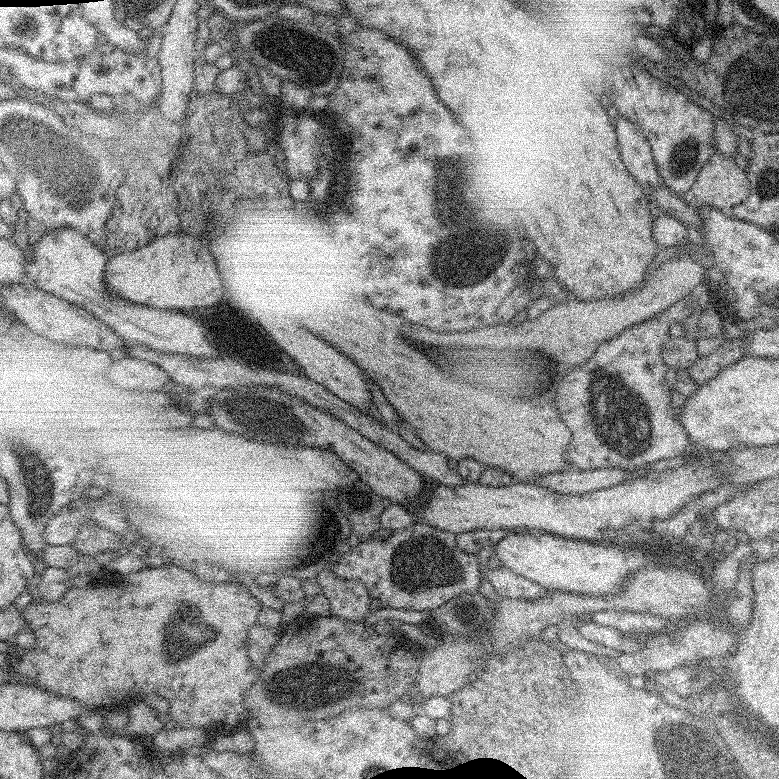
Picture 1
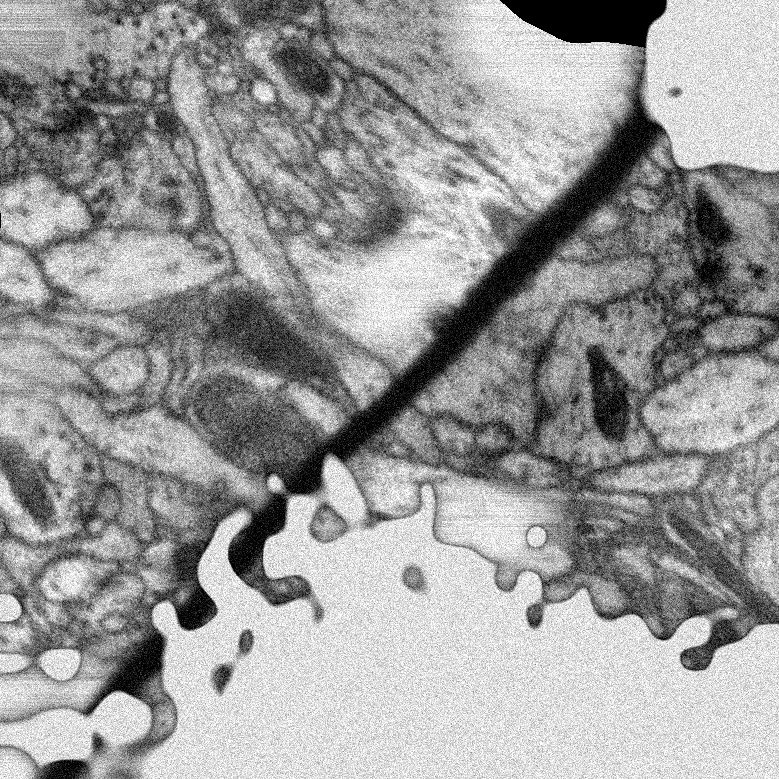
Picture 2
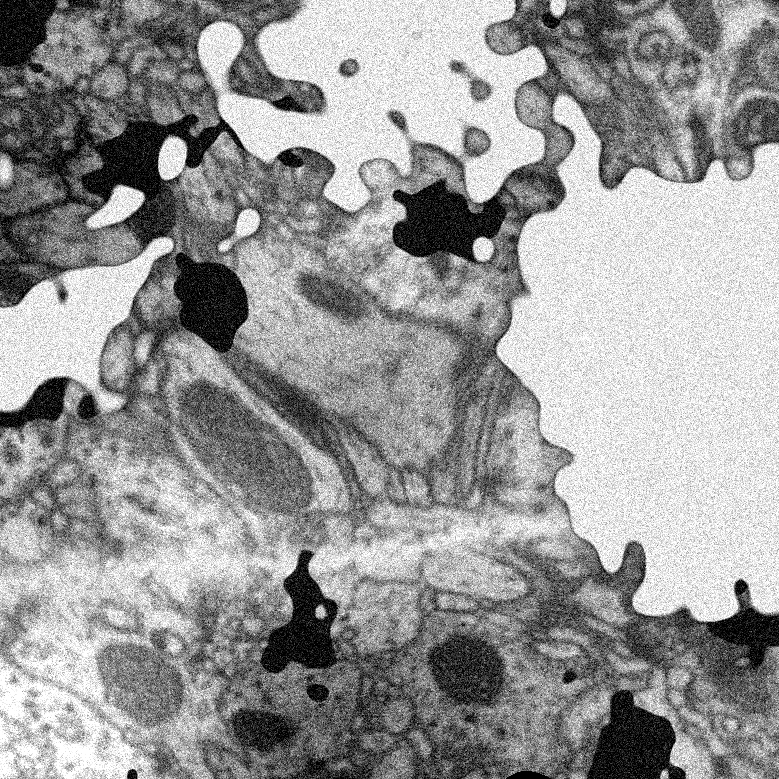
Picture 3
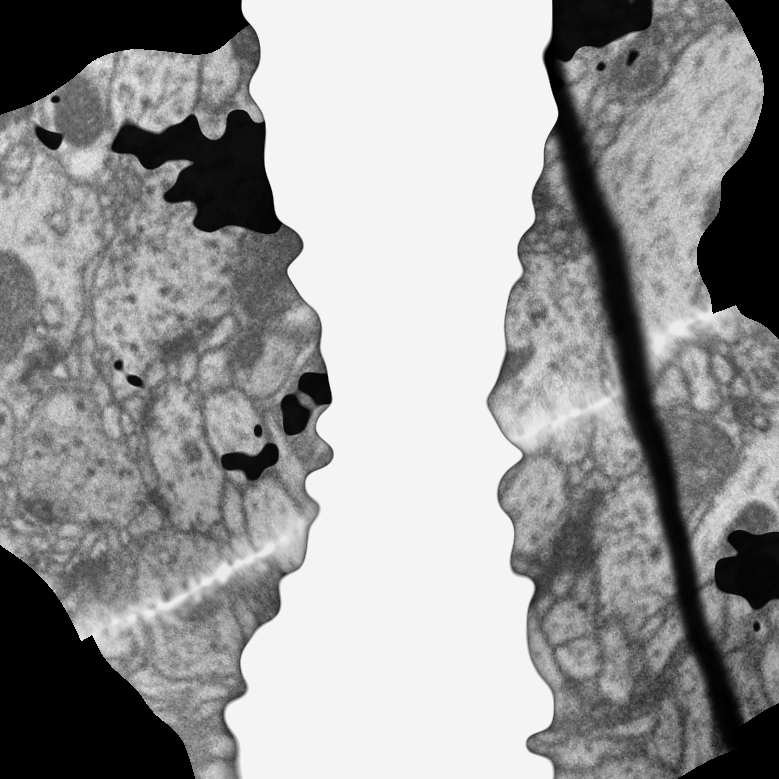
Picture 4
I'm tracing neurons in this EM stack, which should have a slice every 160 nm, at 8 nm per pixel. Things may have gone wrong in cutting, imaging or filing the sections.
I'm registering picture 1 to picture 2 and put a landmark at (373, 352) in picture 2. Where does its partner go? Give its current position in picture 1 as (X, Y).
(328, 349)

